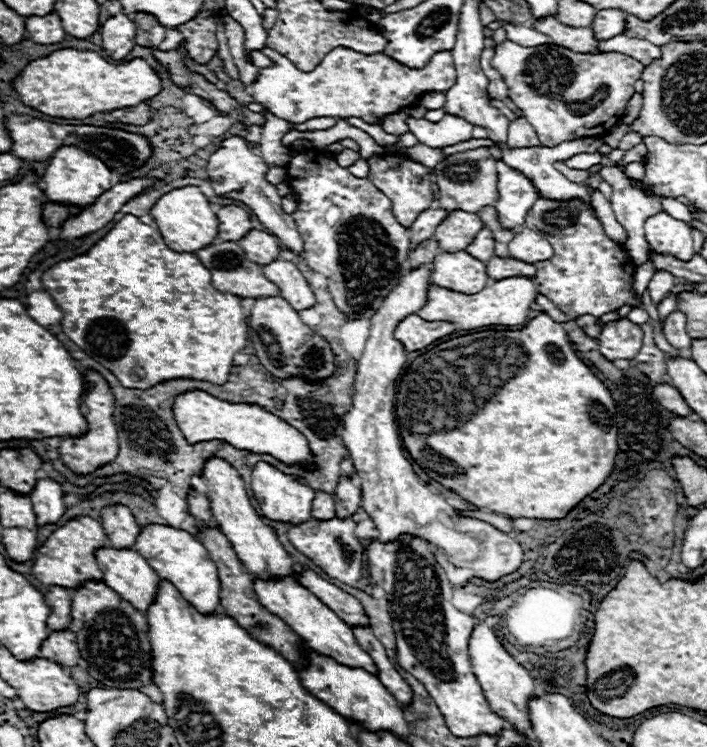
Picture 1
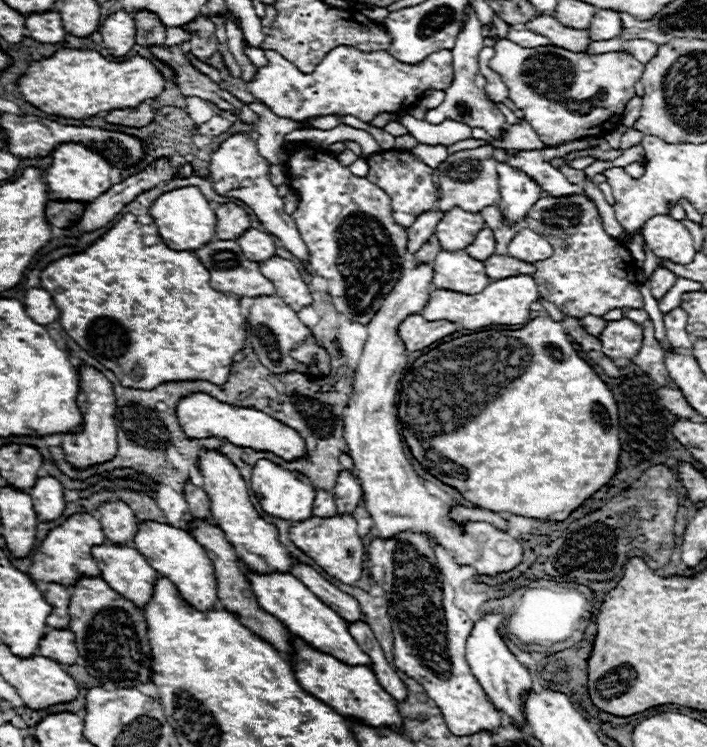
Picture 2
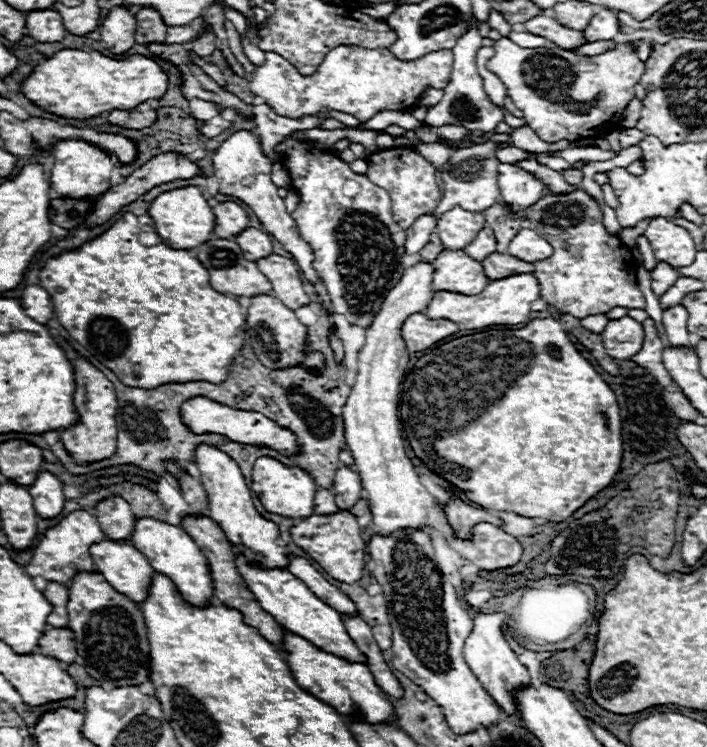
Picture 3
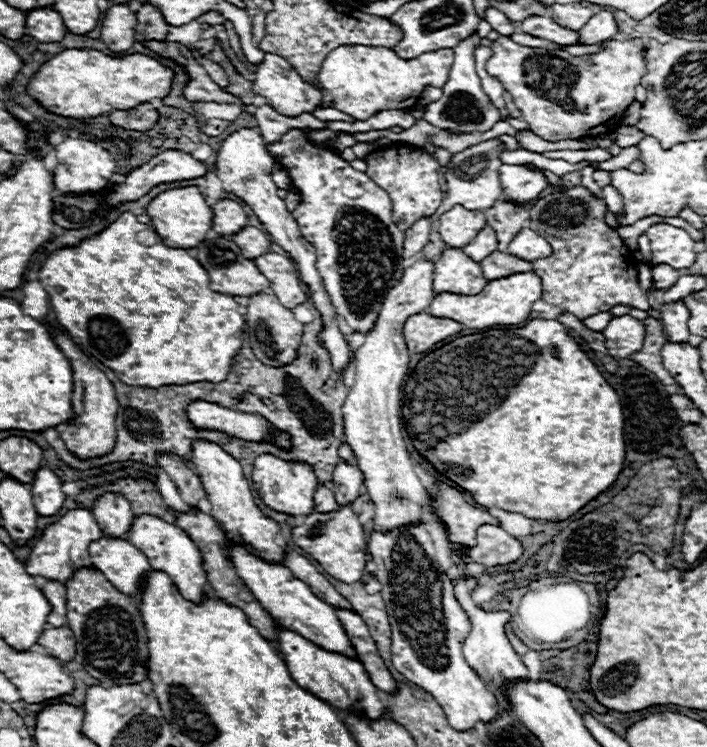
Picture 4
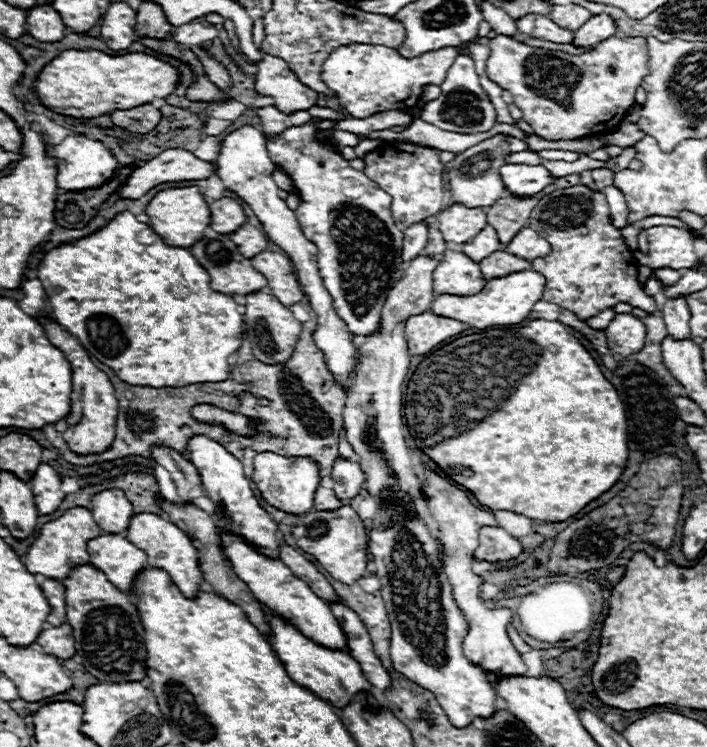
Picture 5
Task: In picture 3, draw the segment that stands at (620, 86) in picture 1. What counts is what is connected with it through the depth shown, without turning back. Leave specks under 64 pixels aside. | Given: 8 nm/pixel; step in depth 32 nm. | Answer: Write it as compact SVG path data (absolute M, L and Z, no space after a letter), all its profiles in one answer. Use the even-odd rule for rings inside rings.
M506 36L498 38L492 48L494 48L494 56L486 64L486 68L504 82L516 108L524 112L526 124L544 142L580 140L586 136L606 136L606 132L616 130L620 126L622 112L626 110L628 102L634 98L634 86L640 82L642 74L646 72L646 64L638 58L636 48L630 42L616 44L612 50L606 50L596 56L576 56L562 48L552 48L552 50L550 48L522 48Z

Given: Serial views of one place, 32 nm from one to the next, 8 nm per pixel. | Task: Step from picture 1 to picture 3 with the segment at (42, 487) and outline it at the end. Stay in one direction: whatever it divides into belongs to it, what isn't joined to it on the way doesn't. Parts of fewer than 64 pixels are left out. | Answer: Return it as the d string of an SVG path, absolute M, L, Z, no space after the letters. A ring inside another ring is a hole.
M38 472L34 484L30 486L30 496L40 518L54 518L64 508L62 482L50 472Z

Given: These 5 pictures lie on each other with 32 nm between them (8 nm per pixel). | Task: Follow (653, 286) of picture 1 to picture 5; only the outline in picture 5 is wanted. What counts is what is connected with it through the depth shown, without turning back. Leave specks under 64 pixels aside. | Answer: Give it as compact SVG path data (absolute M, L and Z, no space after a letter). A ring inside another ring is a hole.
M658 270L654 274L662 280L664 286L672 286L672 284L676 284L682 278L682 272L674 272L674 270Z

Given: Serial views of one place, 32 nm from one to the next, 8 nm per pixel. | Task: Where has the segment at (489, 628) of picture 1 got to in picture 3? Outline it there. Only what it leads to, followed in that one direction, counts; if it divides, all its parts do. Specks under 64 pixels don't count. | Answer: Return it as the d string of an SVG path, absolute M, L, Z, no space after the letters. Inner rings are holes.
M478 612L472 622L472 632L464 642L464 658L470 664L470 668L474 668L474 674L478 676L478 680L482 680L482 684L486 684L486 690L490 692L490 696L494 696L496 704L506 712L506 714L514 714L516 712L516 704L514 704L514 690L520 688L520 684L530 684L530 676L526 666L518 660L516 652L510 648L508 640L504 638L502 626L508 620L508 614L482 614Z

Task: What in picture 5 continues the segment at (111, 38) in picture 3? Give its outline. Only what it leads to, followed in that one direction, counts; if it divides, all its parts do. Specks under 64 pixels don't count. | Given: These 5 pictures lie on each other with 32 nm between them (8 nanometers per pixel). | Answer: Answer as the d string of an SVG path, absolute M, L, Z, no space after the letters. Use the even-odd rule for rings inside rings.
M114 2L102 14L102 40L112 50L126 50L136 40L134 26L136 12L124 2Z

